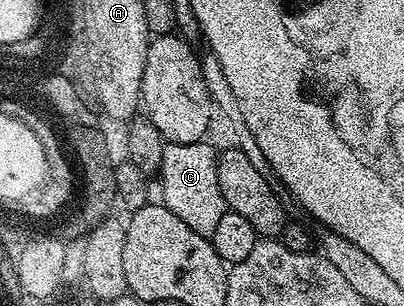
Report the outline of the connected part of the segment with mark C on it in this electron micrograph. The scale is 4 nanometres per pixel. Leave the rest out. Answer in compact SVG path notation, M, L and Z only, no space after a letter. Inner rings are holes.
M207 140L177 144L176 142L164 145L163 163L158 172L163 178L162 205L173 212L173 216L181 216L193 232L210 236L221 221L221 216L228 211L227 201L221 192L219 183L219 159L216 147Z

